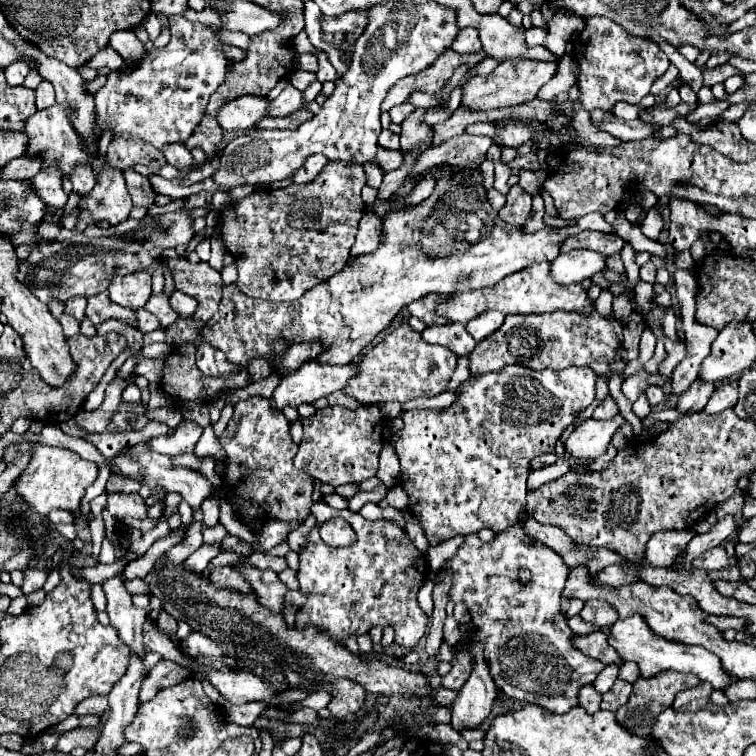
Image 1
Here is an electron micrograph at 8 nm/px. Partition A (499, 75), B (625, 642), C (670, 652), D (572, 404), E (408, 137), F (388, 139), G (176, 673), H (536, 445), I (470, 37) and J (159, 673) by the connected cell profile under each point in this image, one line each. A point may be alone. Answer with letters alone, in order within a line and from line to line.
A
B C
D H
E
F
G J
I

